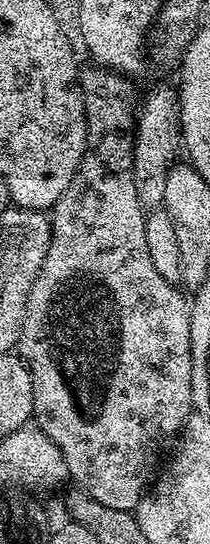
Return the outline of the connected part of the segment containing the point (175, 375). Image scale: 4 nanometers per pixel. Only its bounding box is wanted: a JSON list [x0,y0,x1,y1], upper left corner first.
[16,68,194,511]

